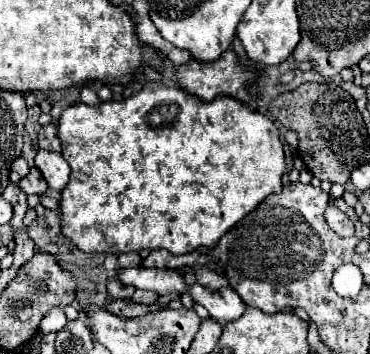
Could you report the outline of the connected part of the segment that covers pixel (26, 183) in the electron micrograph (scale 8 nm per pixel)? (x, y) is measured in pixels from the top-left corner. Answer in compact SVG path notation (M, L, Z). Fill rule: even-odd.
M30 168L30 174L28 174L26 178L22 178L22 180L18 182L18 186L20 186L20 190L22 190L24 194L28 194L28 196L30 196L30 194L42 196L42 194L48 190L44 178L40 176L40 170L36 170L36 168Z

